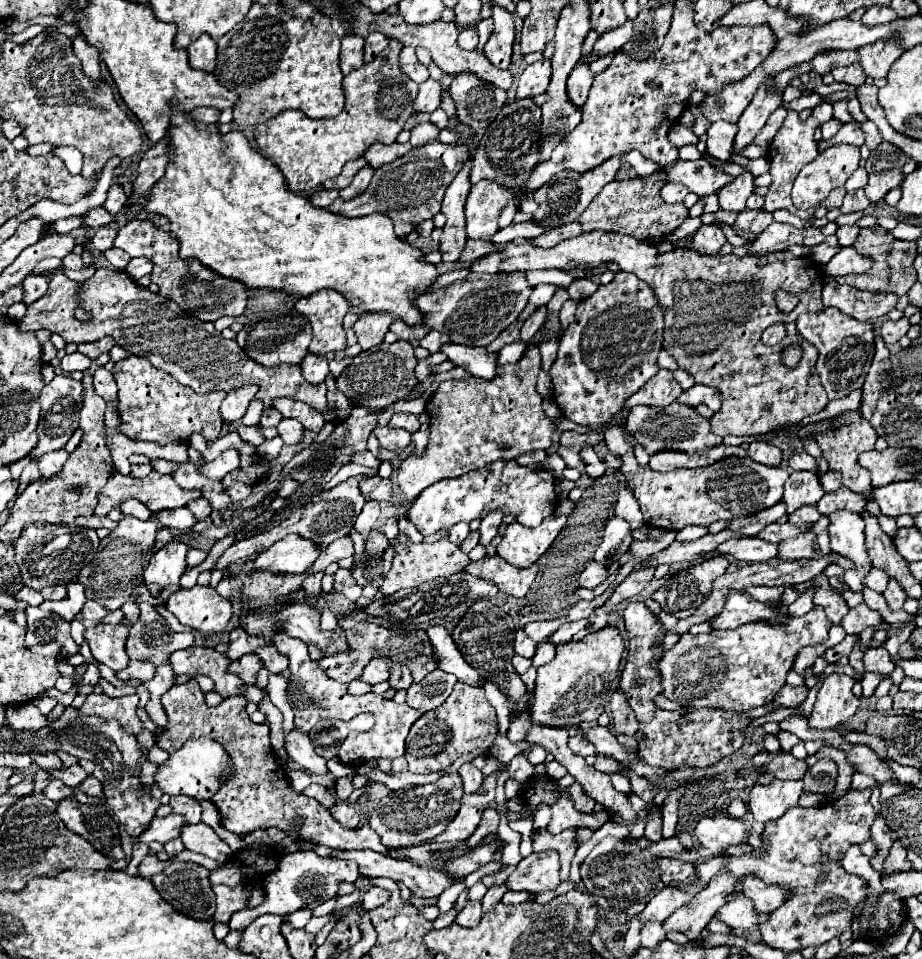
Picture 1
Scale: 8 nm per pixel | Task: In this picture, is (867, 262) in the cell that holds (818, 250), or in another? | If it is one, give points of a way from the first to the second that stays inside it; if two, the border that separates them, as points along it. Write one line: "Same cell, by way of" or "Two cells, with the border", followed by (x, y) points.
Two cells, with the border (826, 265), (842, 249), (842, 247)

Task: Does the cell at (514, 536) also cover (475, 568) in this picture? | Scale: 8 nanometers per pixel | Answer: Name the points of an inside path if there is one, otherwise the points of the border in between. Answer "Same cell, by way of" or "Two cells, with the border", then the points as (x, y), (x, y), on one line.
Two cells, with the border (497, 555), (500, 555), (507, 563), (518, 568), (530, 567), (536, 564)

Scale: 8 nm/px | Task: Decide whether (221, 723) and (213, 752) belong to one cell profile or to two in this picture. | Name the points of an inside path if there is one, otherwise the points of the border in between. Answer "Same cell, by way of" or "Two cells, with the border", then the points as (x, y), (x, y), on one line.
Two cells, with the border (174, 753), (191, 739), (207, 736), (218, 741), (233, 760), (234, 774), (232, 774), (231, 778), (228, 778), (226, 783), (221, 785), (217, 792)

